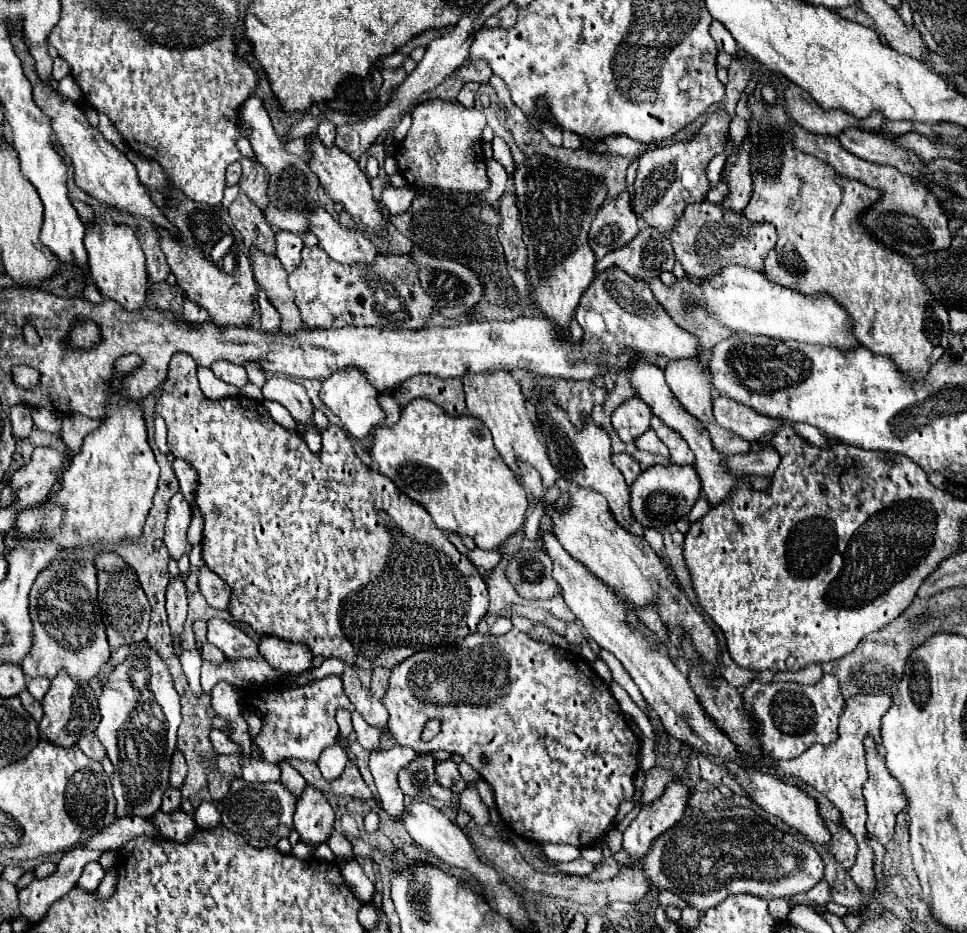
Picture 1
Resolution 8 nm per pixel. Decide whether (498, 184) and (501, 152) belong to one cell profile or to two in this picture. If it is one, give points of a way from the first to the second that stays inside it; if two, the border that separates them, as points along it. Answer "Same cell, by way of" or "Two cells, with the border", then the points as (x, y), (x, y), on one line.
Two cells, with the border (493, 158), (495, 159), (495, 161), (500, 162), (500, 164), (505, 168), (505, 171), (508, 173), (508, 176), (511, 179)

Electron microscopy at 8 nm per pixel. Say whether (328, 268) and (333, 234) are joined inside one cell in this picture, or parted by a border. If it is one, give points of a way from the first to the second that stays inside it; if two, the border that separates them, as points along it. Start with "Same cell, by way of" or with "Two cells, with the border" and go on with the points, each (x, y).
Two cells, with the border (318, 246), (331, 259), (344, 264), (372, 263), (379, 253)

